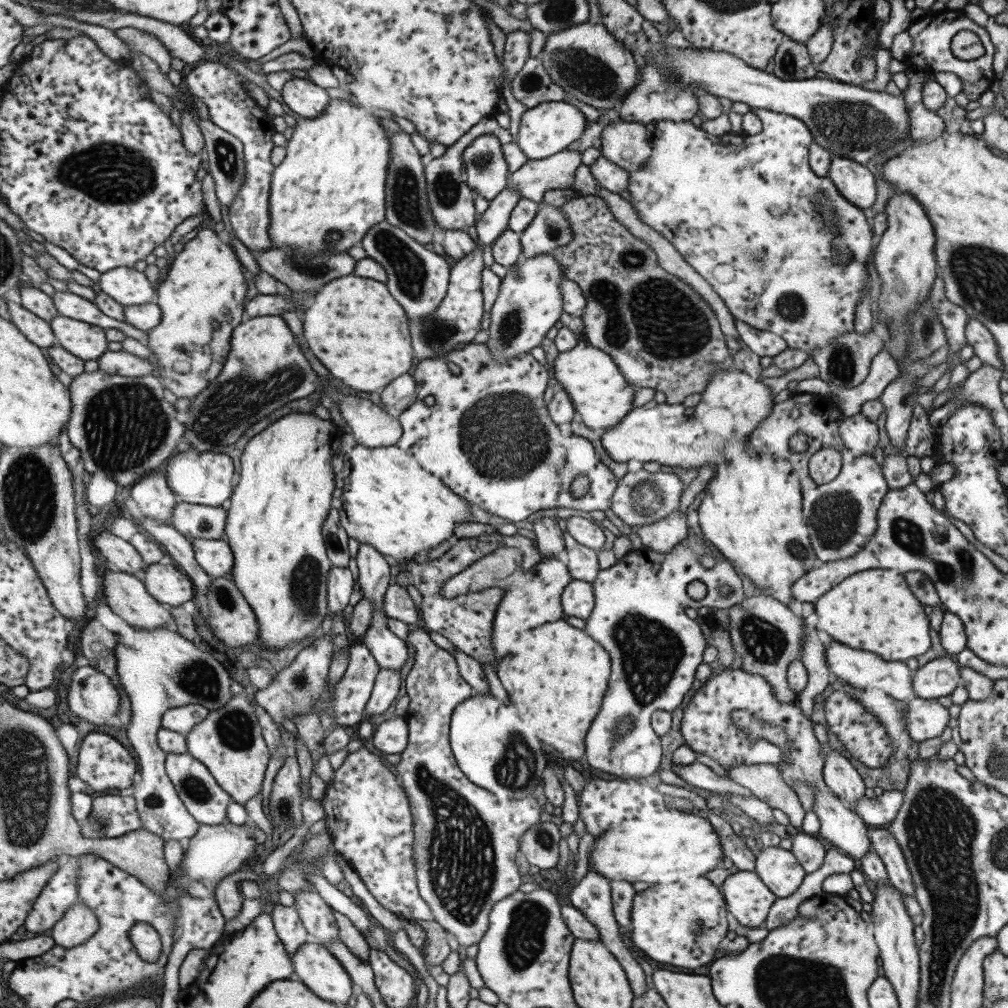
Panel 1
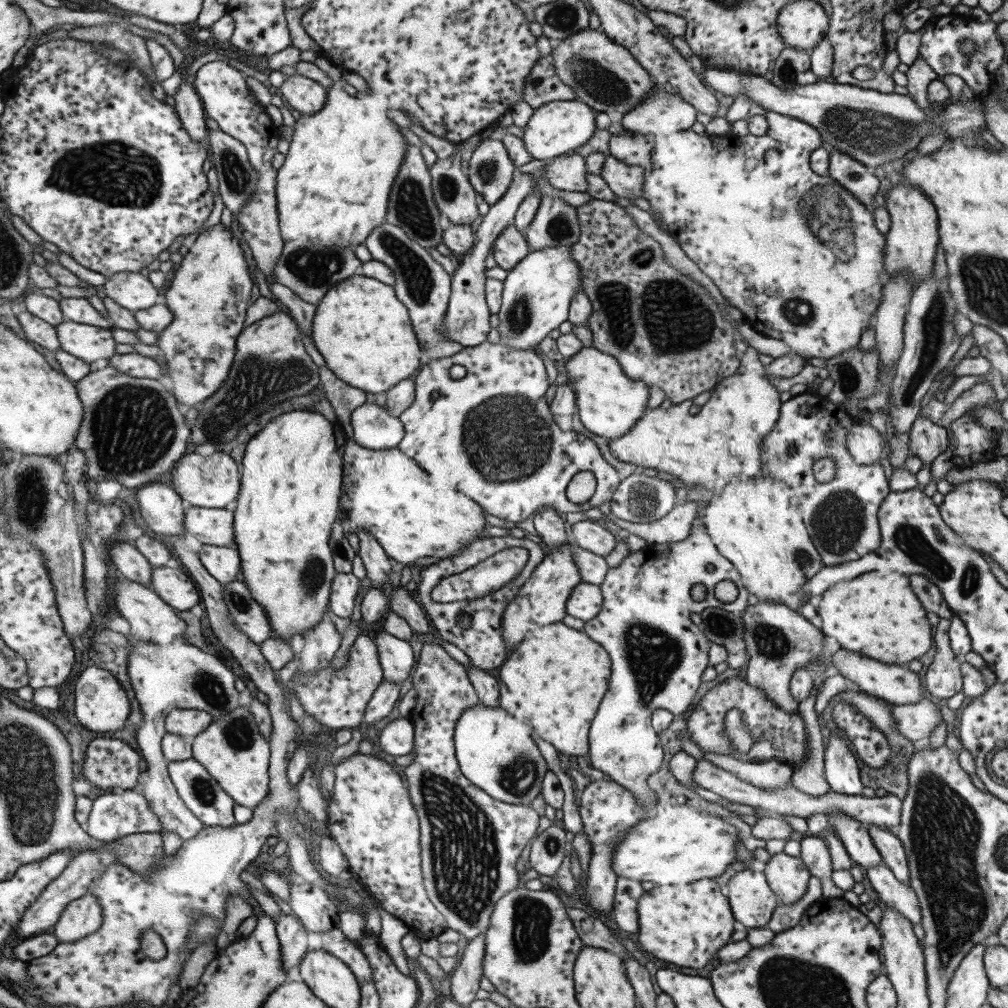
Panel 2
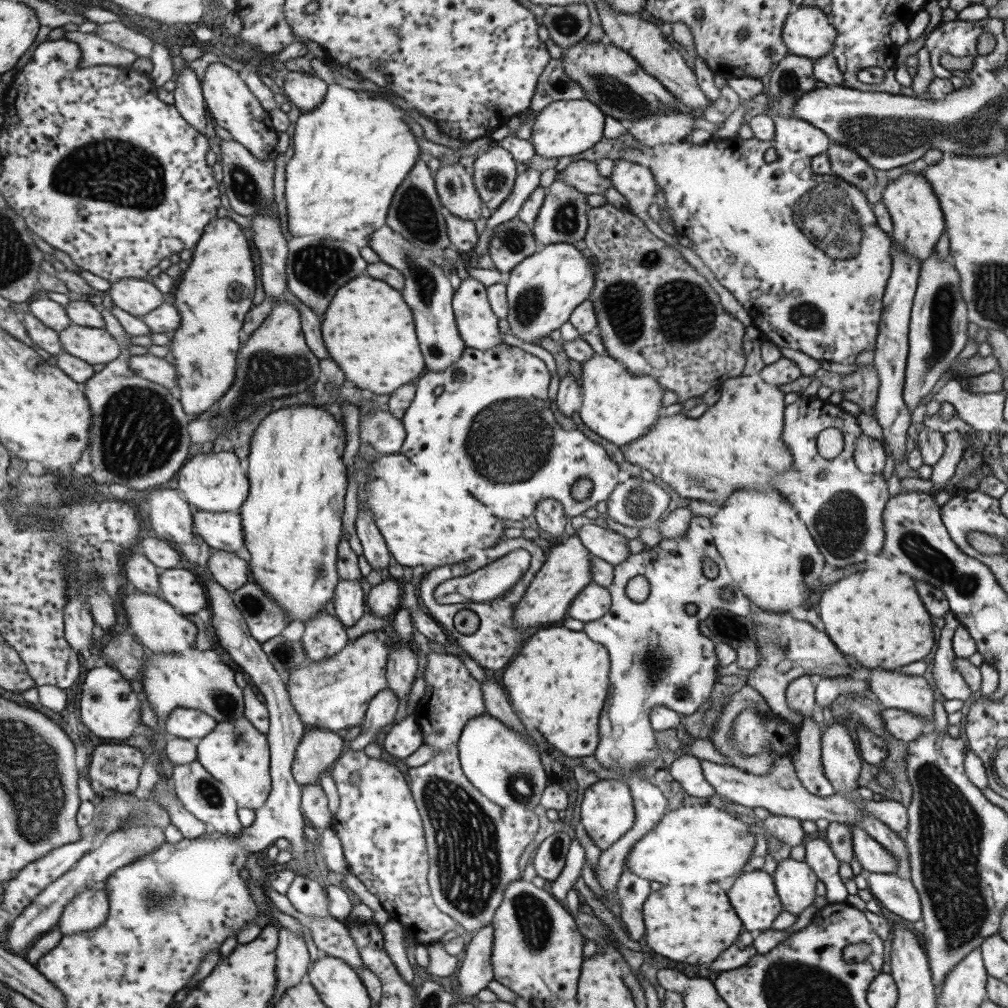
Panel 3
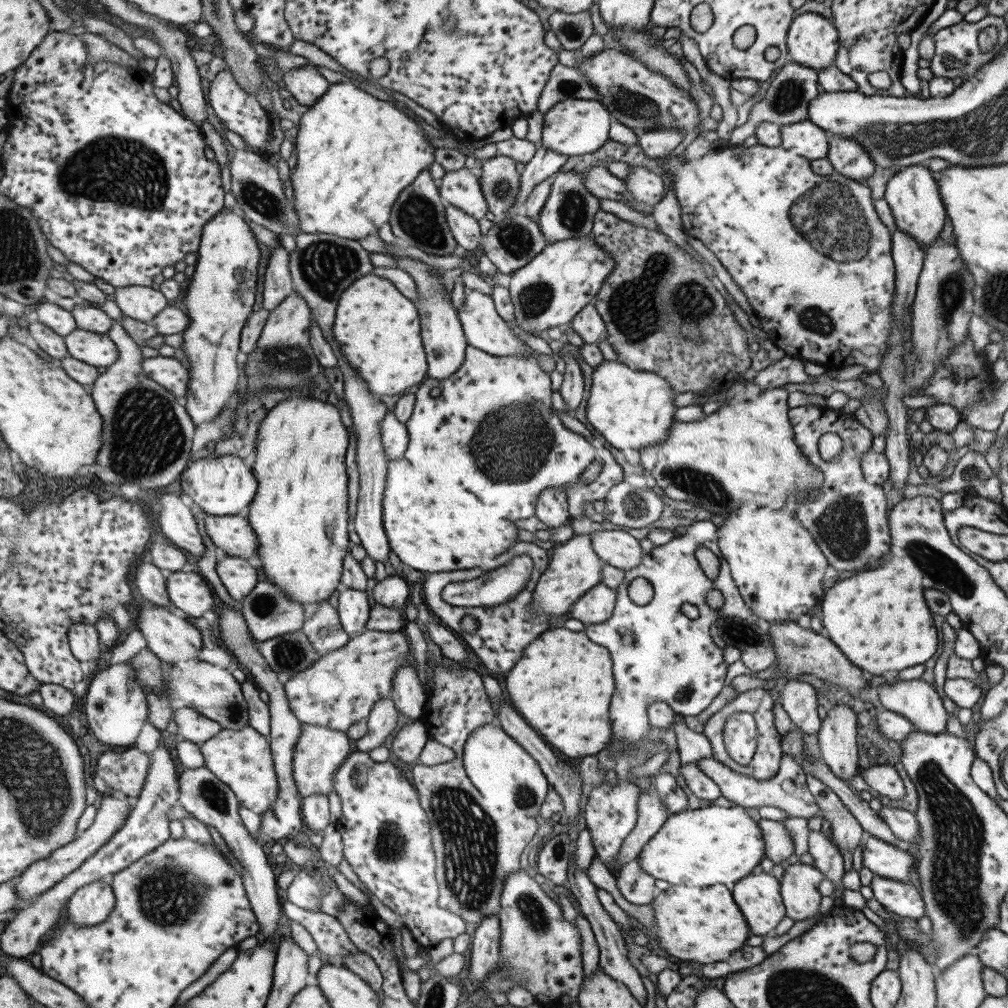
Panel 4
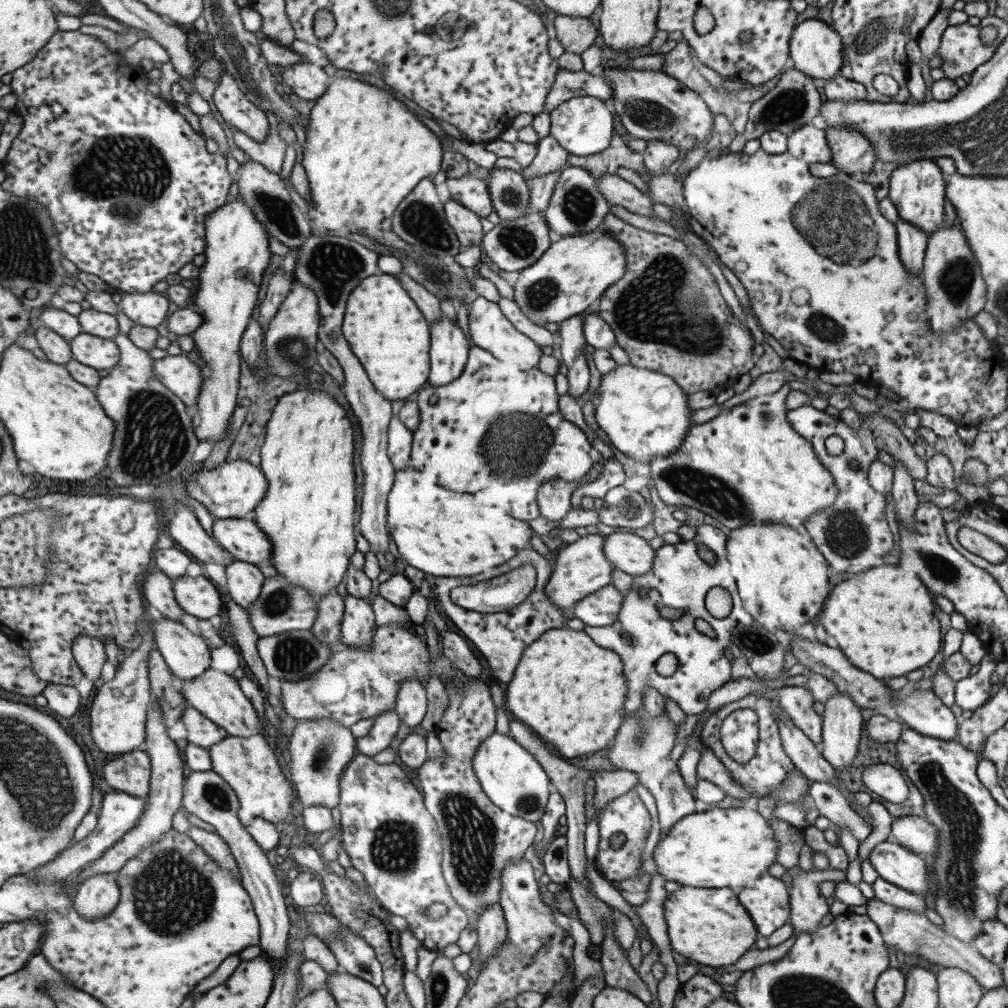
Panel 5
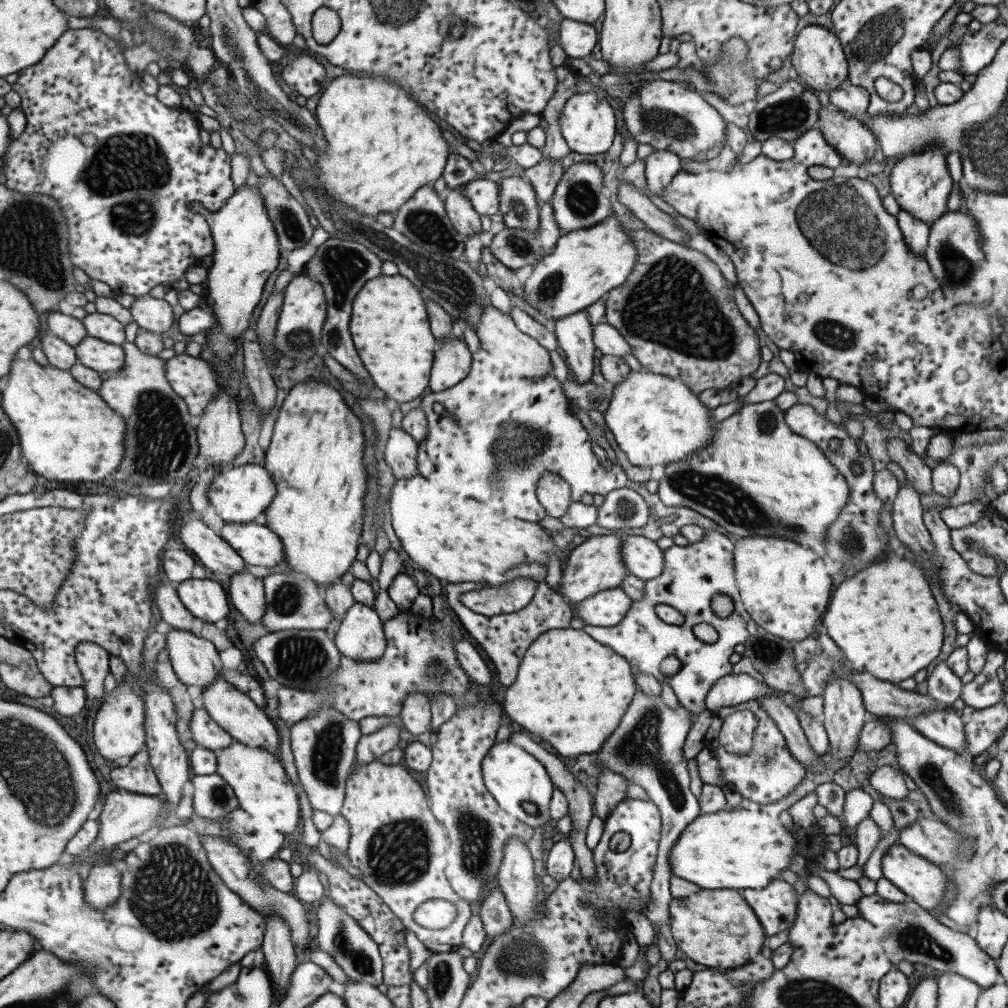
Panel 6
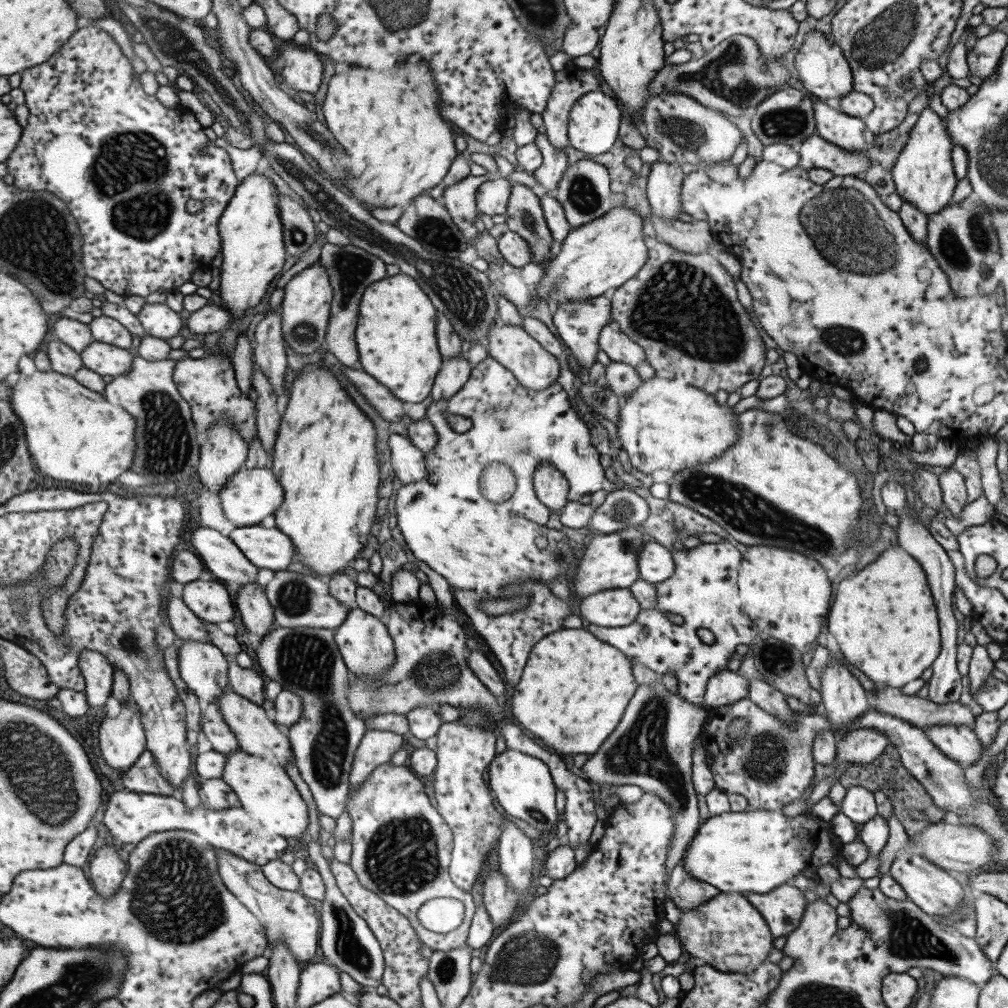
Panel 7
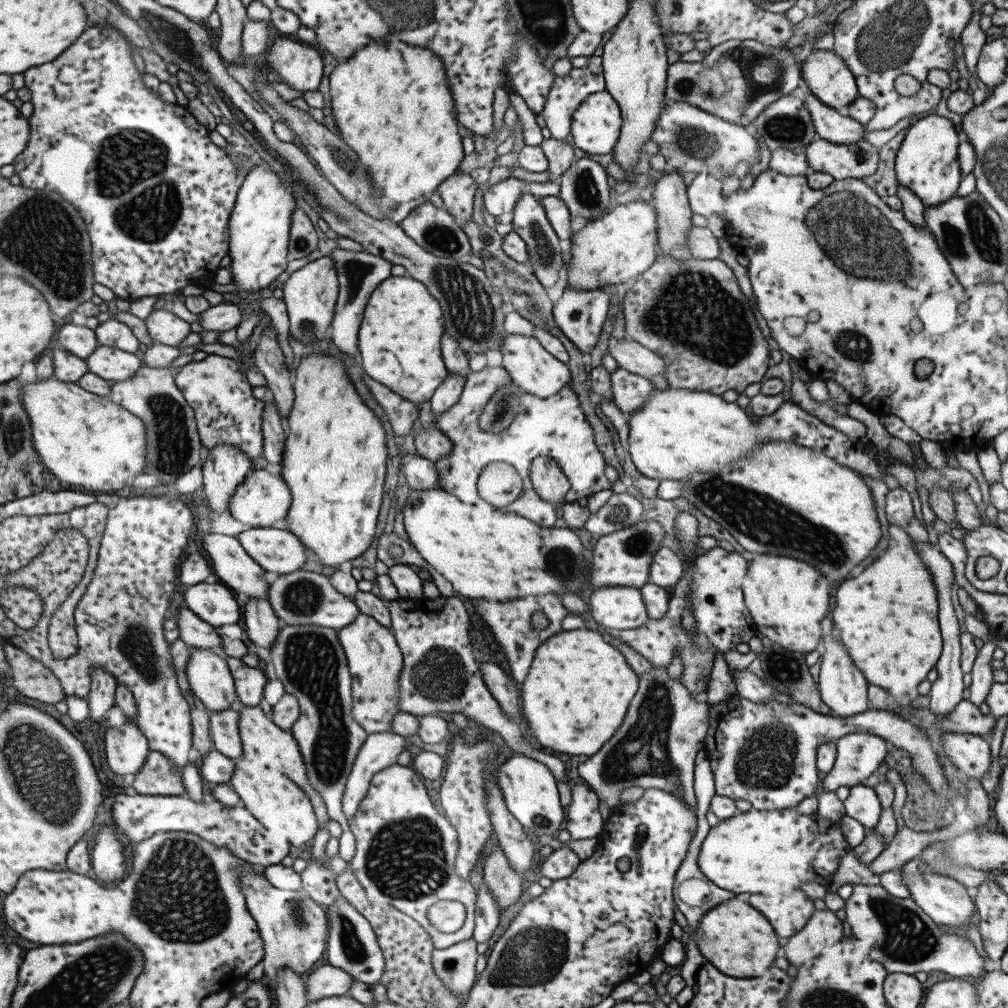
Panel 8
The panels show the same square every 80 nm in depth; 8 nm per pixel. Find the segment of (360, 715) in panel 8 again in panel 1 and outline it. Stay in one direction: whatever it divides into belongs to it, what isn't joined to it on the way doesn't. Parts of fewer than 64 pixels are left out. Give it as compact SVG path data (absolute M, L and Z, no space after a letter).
M332 566L326 580L326 607L329 613L341 614L356 584L347 567Z

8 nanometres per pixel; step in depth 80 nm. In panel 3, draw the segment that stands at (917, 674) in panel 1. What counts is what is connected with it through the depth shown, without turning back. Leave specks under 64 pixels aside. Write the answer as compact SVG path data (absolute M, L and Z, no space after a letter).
M948 612L943 616L943 626L937 636L937 649L933 656L931 678L935 684L935 690L947 700L957 699L965 706L972 702L974 695L962 680L962 676L954 669L955 655L952 651L951 635L958 625L953 613Z

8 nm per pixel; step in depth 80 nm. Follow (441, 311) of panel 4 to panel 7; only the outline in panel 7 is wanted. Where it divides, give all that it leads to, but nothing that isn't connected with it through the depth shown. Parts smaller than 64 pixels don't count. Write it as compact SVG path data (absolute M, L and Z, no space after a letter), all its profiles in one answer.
M458 357L444 358L439 370L434 376L431 385L430 396L433 401L449 398L468 379L471 366L467 358Z

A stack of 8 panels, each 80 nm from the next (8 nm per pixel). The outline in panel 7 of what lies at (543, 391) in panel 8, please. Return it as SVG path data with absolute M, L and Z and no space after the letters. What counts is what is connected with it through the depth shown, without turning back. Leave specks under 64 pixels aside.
M495 320L487 331L487 350L501 366L504 366L525 388L540 391L555 383L559 376L559 365L555 357L547 352L534 338L521 327Z

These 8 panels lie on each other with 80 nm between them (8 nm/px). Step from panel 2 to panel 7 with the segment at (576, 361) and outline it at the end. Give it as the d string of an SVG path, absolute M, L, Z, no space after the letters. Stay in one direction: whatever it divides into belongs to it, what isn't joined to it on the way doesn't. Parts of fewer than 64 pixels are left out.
M657 375L641 380L625 400L619 400L619 404L616 426L619 443L627 454L631 466L647 475L657 469L677 474L685 468L699 468L703 464L709 464L710 460L733 448L741 432L737 427L737 416L733 414L732 408L726 404L717 404L709 393L701 389L683 385L678 381L662 379Z

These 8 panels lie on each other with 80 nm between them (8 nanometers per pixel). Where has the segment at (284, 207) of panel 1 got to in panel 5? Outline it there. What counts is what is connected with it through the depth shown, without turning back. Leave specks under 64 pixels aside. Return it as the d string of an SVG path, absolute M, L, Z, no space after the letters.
M336 76L331 83L326 86L323 94L315 99L313 107L310 109L309 118L307 121L307 128L304 130L305 142L302 147L302 158L300 164L305 172L307 184L309 186L309 194L311 198L311 206L308 206L307 216L309 216L309 223L311 229L319 232L350 232L351 234L361 233L366 234L368 231L377 229L381 219L390 218L392 212L400 204L403 197L413 190L413 187L424 178L433 178L433 175L439 170L439 162L441 162L441 138L425 127L423 123L415 119L415 115L407 110L399 101L393 99L391 95L383 90L373 88L373 85L351 78L340 78Z

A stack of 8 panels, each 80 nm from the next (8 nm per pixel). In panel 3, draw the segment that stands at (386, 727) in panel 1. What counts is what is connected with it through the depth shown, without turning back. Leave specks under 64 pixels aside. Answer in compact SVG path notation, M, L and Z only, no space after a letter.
M407 715L403 720L392 724L381 742L383 750L398 759L405 759L415 752L422 744L419 727L415 724L415 717Z

